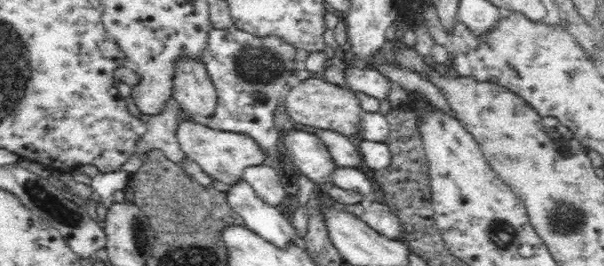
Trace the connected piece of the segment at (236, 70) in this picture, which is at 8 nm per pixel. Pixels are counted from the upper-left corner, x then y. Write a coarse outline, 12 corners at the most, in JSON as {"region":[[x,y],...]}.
{"region":[[233,26],[201,61],[216,88],[203,125],[277,157],[273,123],[297,49]]}

